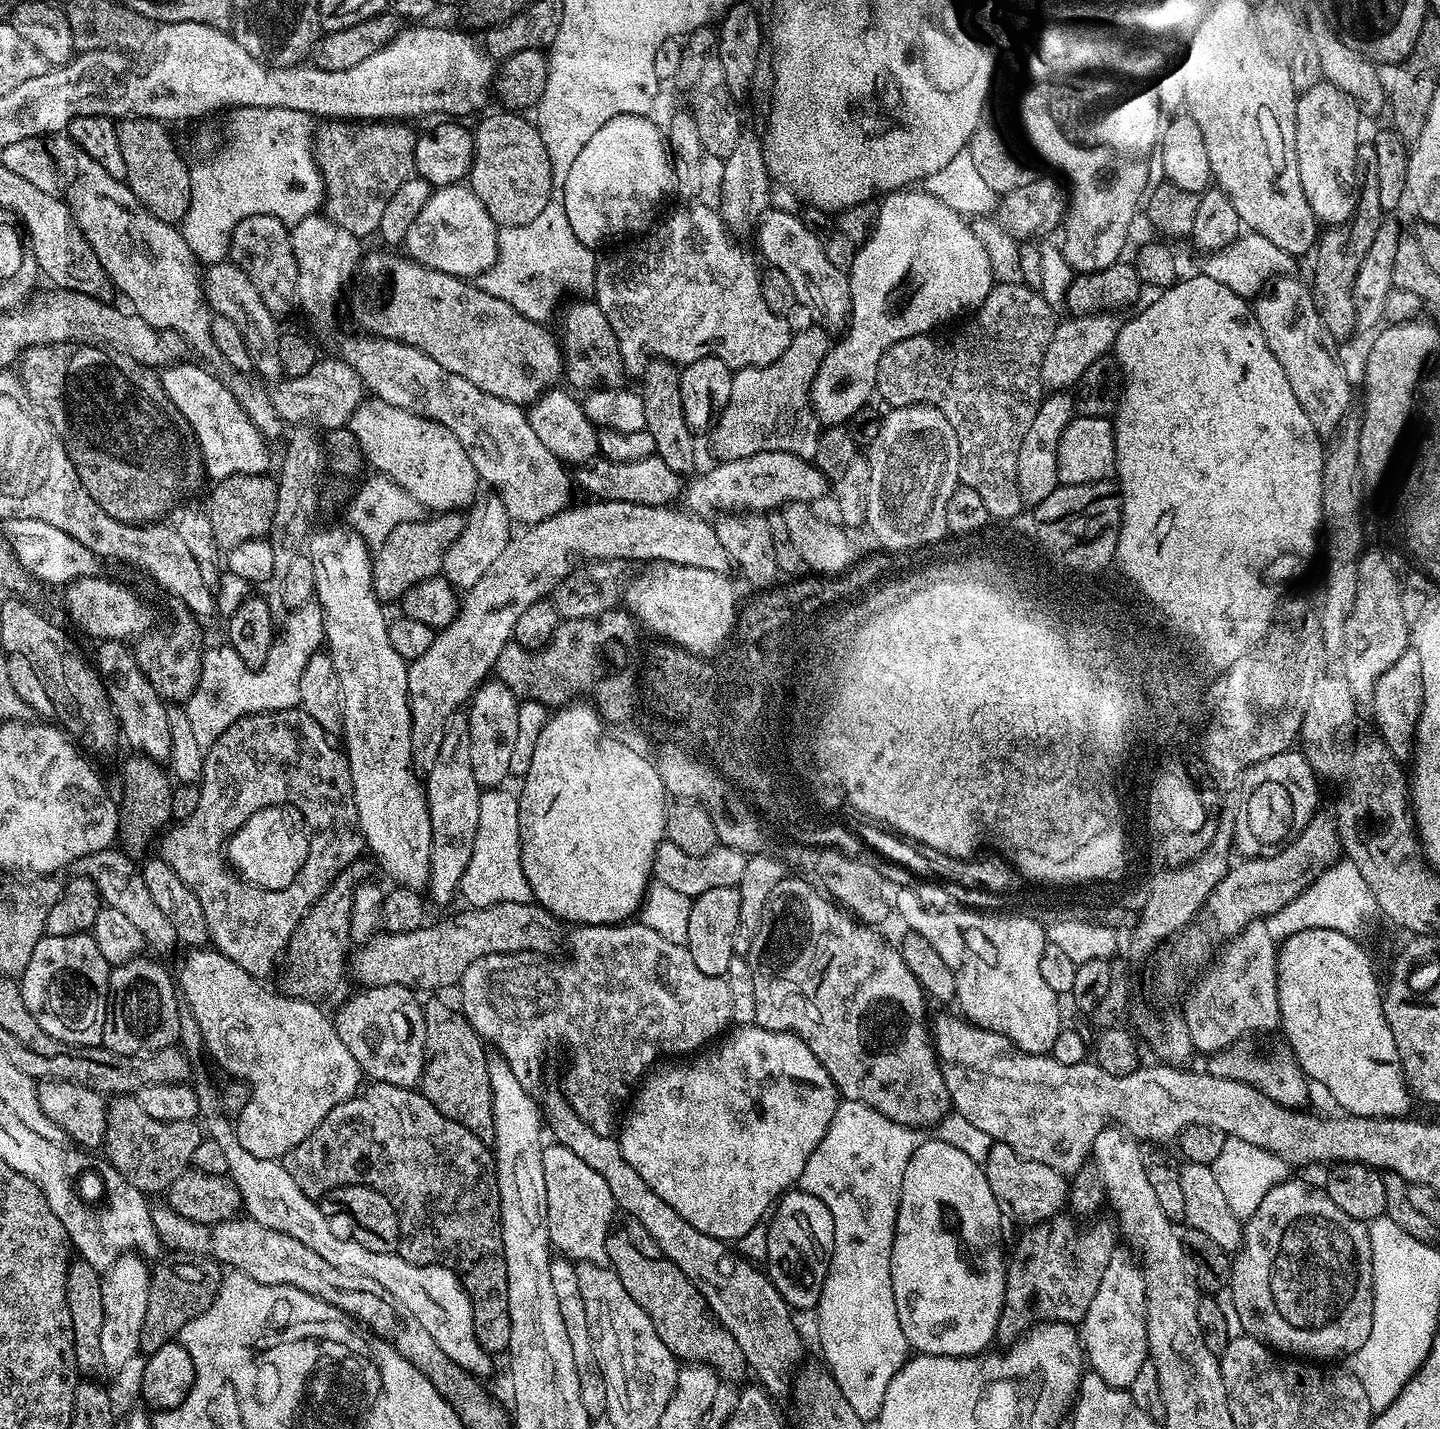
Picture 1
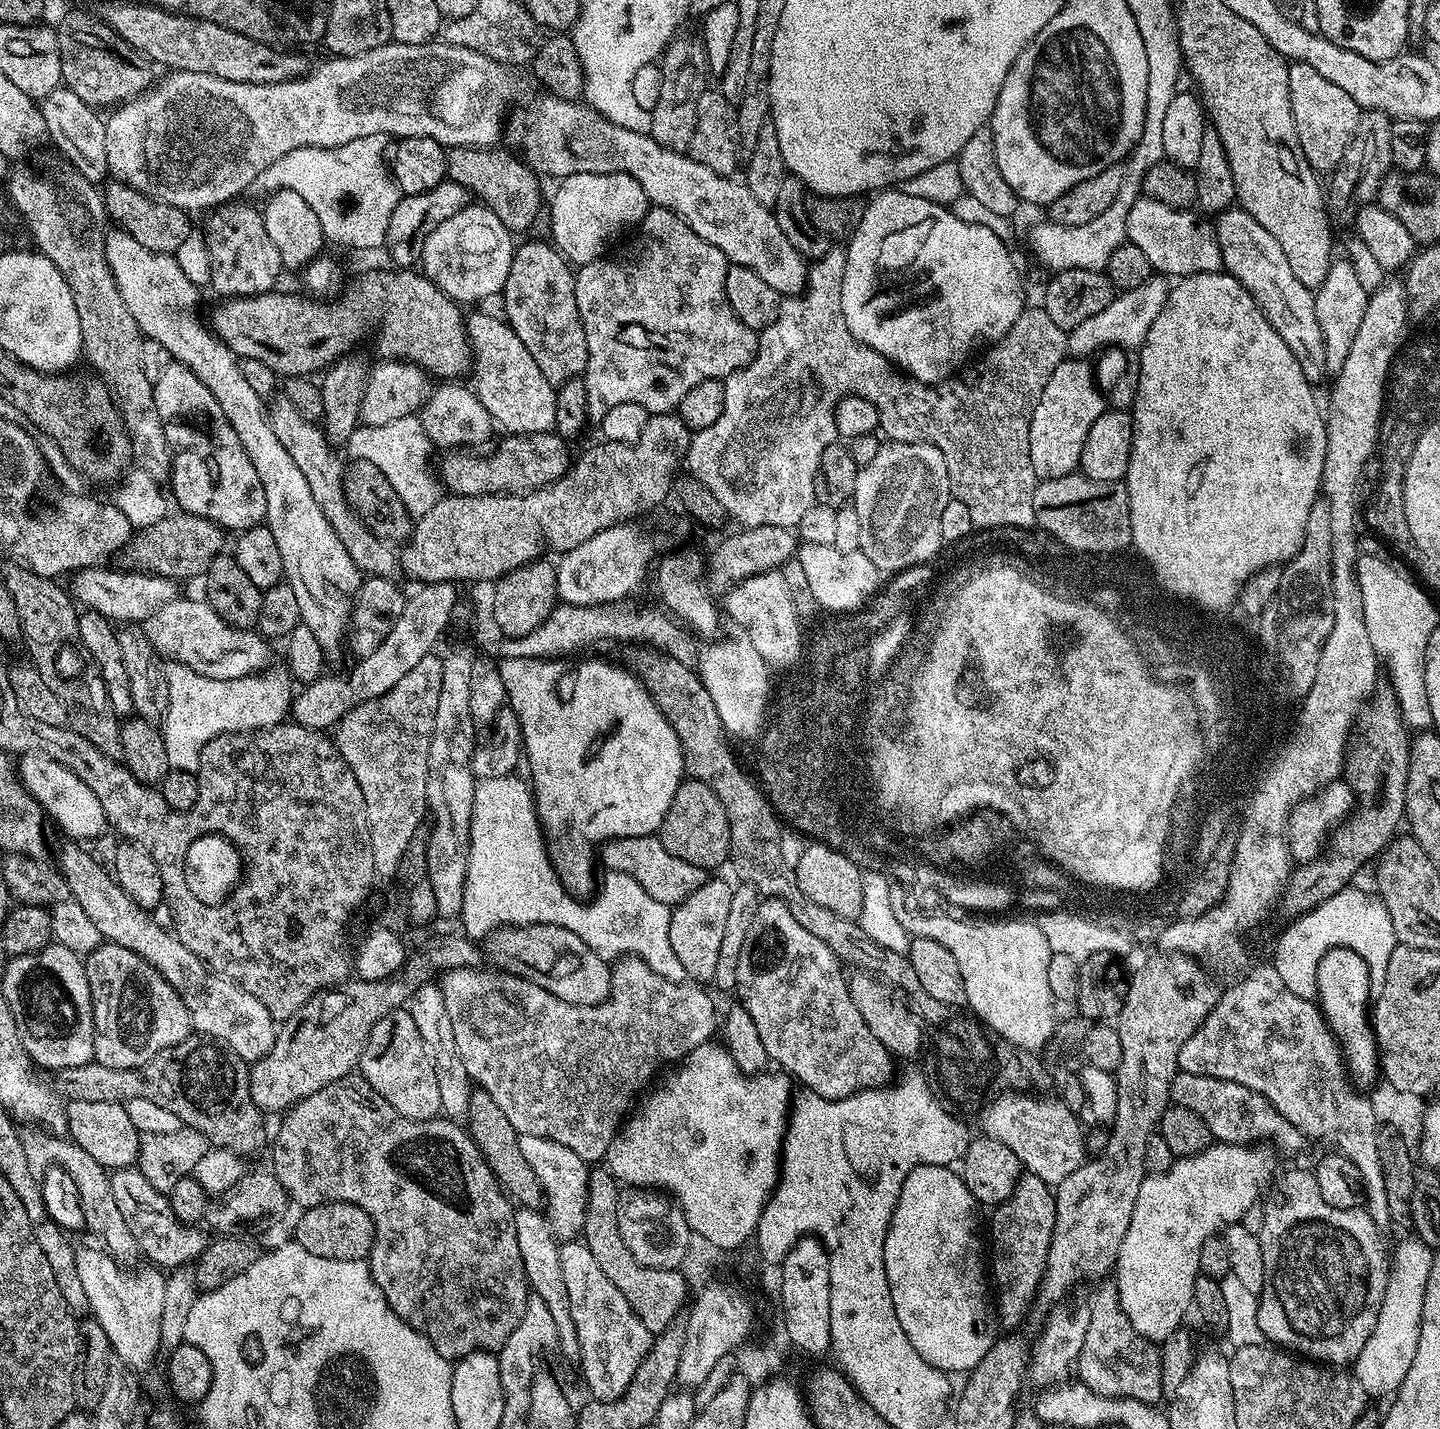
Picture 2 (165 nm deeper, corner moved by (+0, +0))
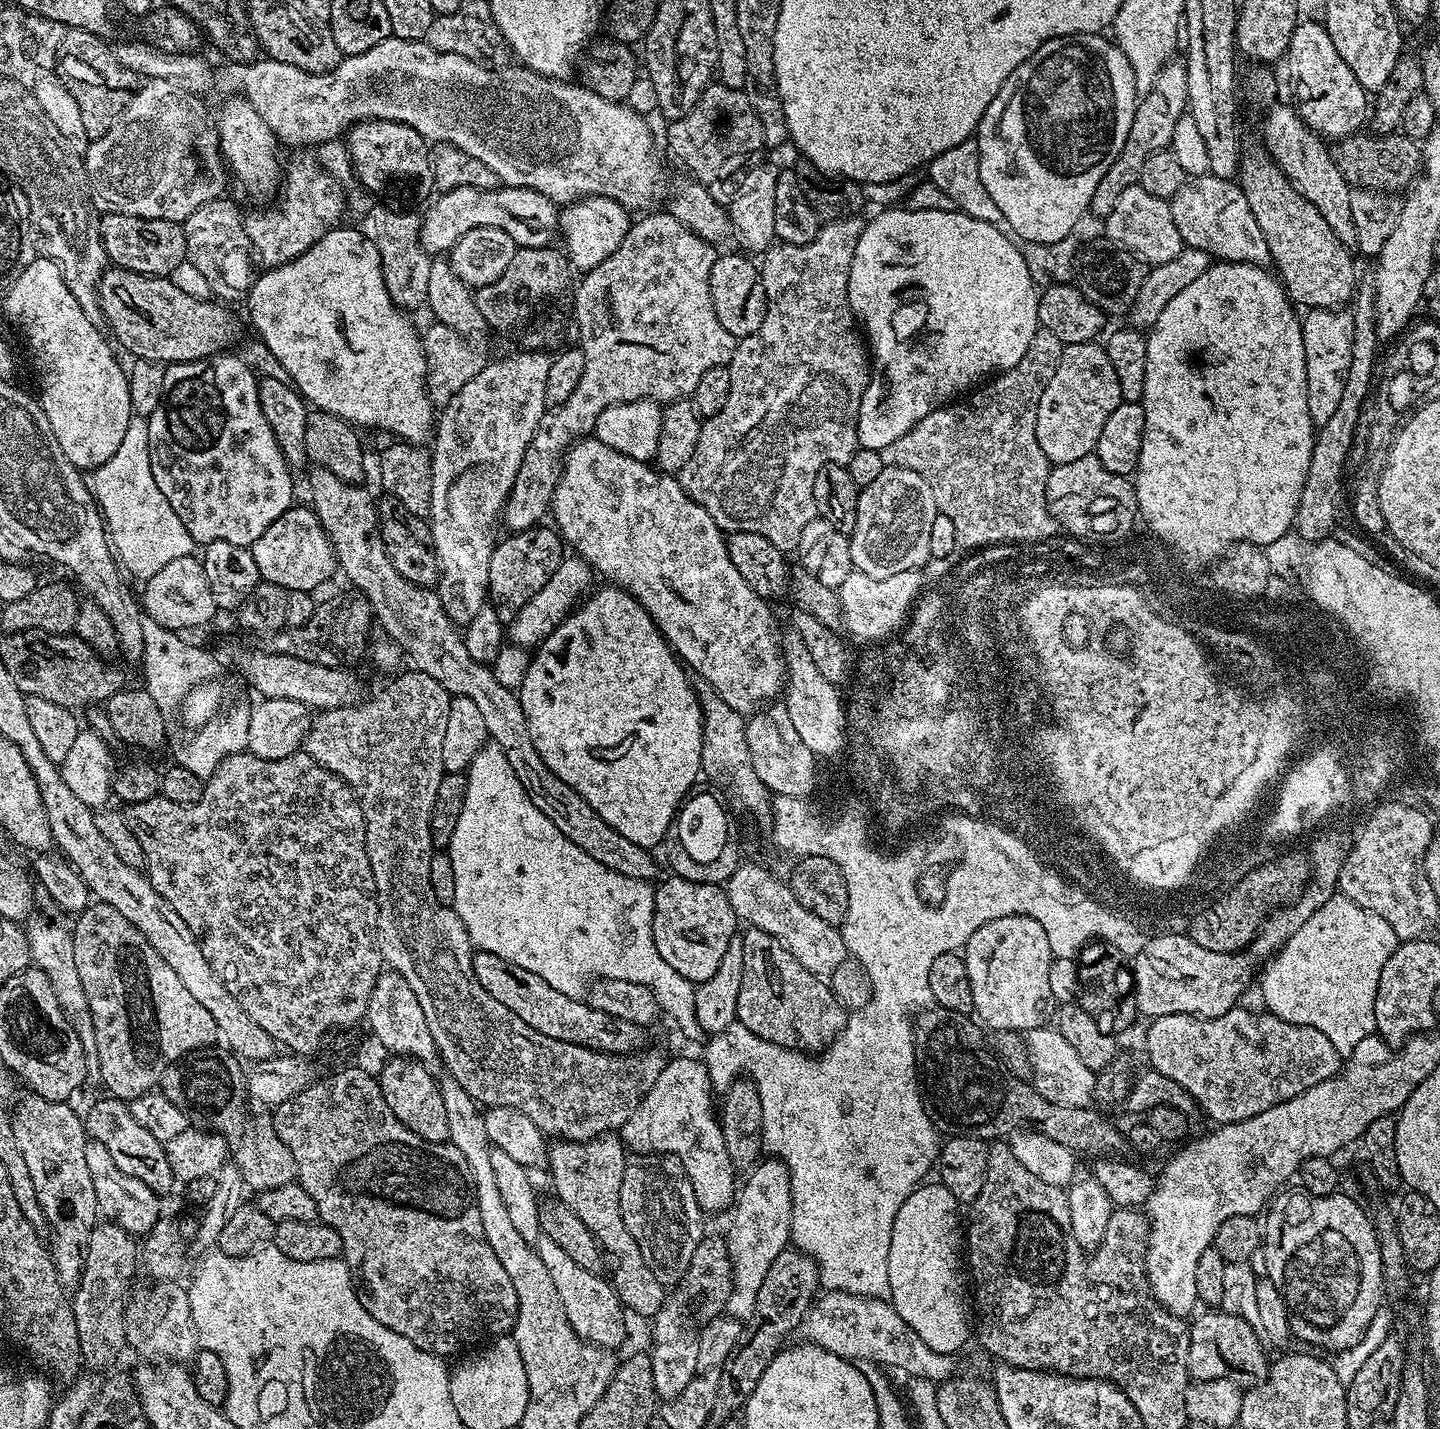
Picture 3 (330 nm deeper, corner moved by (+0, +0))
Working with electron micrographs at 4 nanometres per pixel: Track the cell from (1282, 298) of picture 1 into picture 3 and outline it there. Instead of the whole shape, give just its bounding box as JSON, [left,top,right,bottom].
[1170,174,1272,264]

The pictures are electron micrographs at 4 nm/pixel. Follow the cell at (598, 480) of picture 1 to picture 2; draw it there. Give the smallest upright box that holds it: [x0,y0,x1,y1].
[438,431,570,496]

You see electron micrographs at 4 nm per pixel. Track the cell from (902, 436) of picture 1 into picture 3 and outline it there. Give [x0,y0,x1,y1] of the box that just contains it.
[850,466,938,578]

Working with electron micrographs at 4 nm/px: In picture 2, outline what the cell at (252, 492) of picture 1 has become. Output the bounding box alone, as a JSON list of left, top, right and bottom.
[122,511,225,582]

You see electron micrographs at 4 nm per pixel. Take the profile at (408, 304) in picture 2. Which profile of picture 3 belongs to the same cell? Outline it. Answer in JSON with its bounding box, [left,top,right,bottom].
[100,266,240,366]

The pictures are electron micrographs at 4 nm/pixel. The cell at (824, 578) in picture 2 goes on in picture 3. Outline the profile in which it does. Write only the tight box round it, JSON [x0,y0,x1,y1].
[838,570,926,642]

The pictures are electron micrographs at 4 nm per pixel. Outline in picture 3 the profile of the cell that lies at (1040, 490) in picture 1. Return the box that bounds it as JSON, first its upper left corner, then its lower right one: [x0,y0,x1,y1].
[1038,343,1122,465]

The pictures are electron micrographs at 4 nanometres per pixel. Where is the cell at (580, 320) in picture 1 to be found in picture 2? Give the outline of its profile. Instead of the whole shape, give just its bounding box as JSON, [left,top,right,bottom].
[502,240,588,386]

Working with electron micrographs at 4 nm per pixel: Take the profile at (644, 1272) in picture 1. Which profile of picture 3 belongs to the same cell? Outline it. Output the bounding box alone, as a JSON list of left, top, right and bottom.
[547,1135,665,1317]

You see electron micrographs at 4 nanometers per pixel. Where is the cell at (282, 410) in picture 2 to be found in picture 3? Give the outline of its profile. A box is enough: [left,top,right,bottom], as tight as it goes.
[308,466,656,882]

